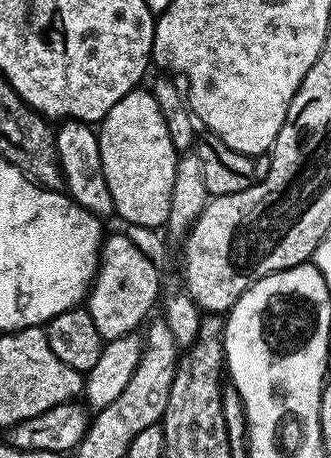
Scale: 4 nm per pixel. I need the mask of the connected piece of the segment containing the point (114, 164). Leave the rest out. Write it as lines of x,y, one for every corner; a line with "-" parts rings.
139,87
124,95
124,99
120,99
120,103
116,103
116,107
112,107
112,111
102,118
96,132
100,163
103,164
104,179
112,195
114,213
122,216
128,224
139,225
142,229
165,226
172,203
172,179
176,179
176,163
180,153
172,147
172,139
168,139
168,127
164,123
160,103
156,103
149,88

